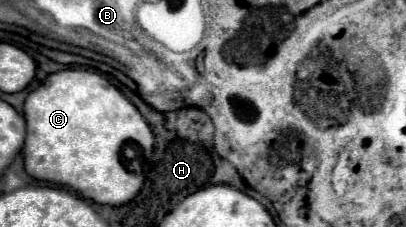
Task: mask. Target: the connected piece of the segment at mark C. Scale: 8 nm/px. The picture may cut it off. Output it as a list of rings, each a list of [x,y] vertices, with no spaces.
[[[64,69],[52,73],[36,87],[24,103],[26,117],[26,143],[24,143],[24,167],[26,173],[40,181],[52,181],[68,185],[80,191],[84,197],[120,207],[136,197],[144,183],[144,161],[154,151],[154,135],[140,111],[102,75],[78,69]]]

